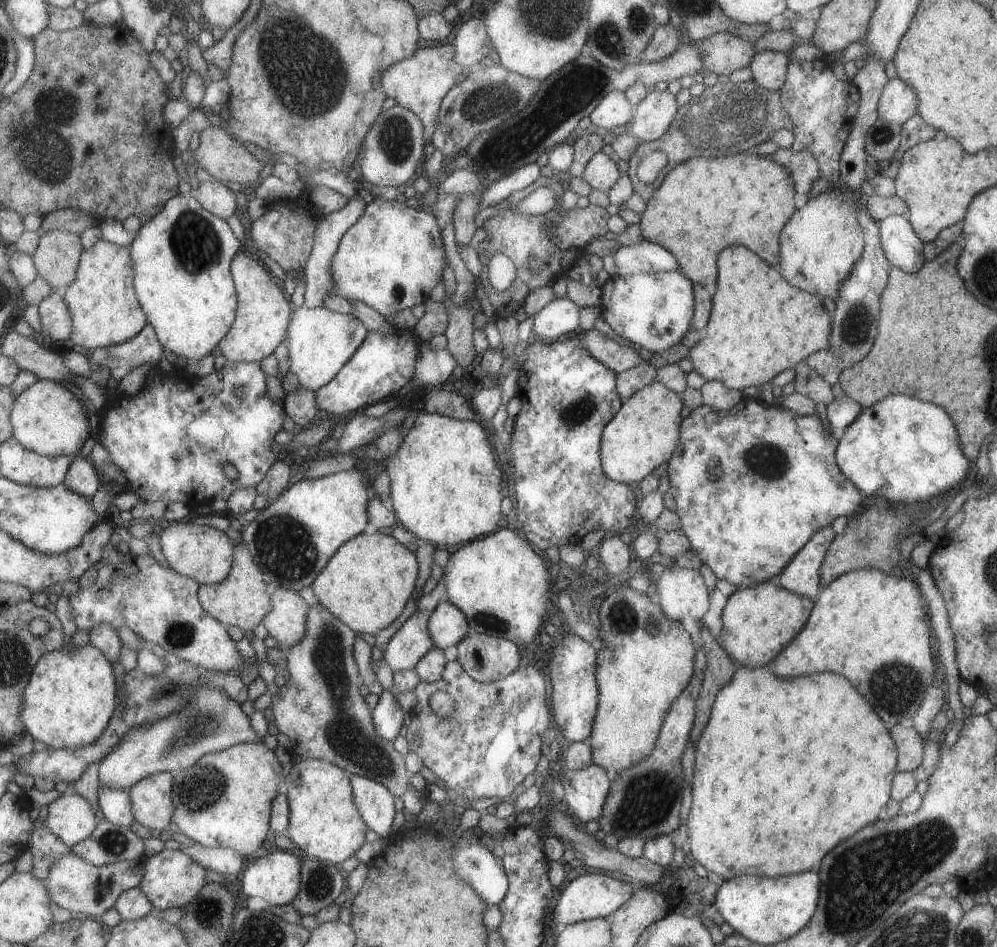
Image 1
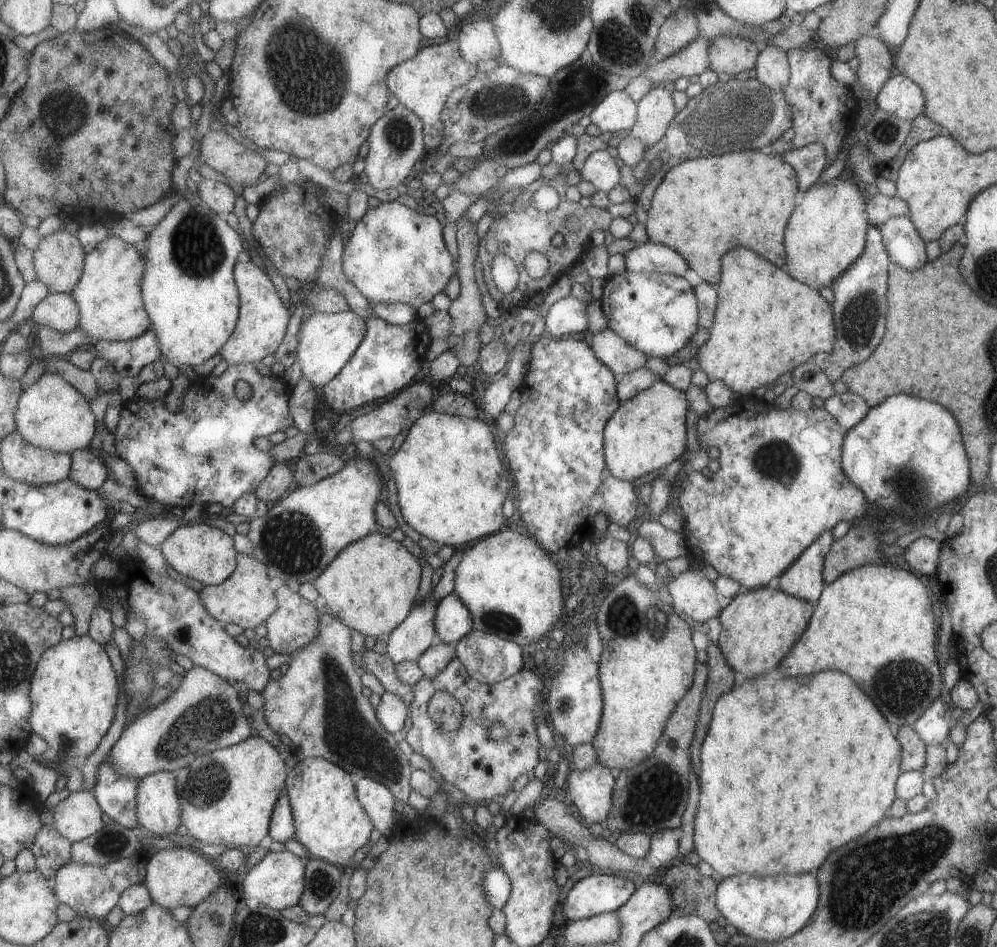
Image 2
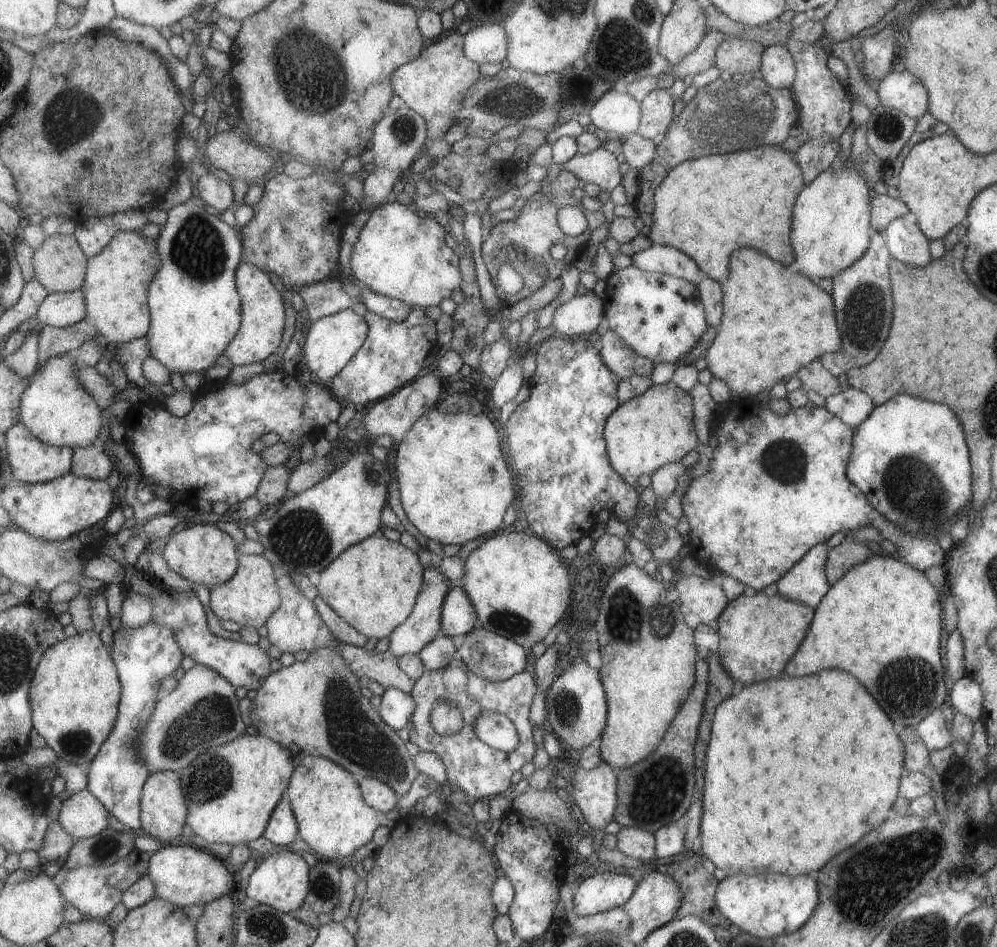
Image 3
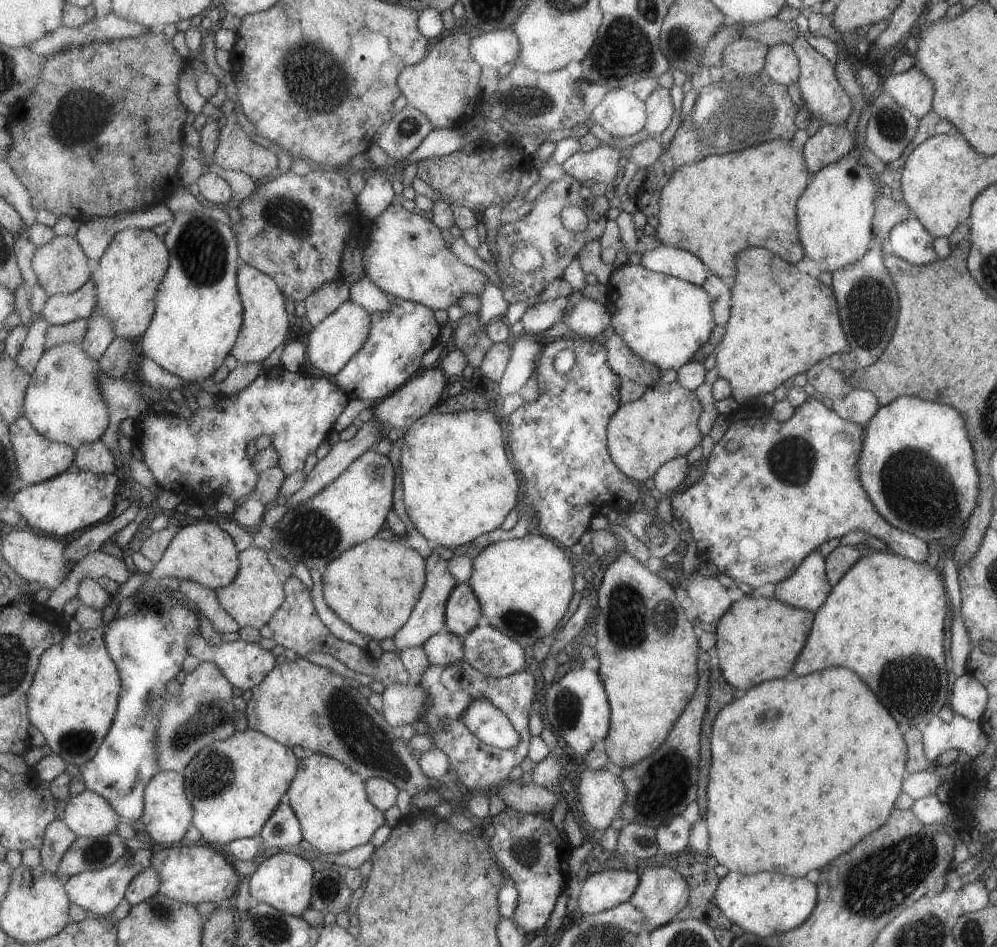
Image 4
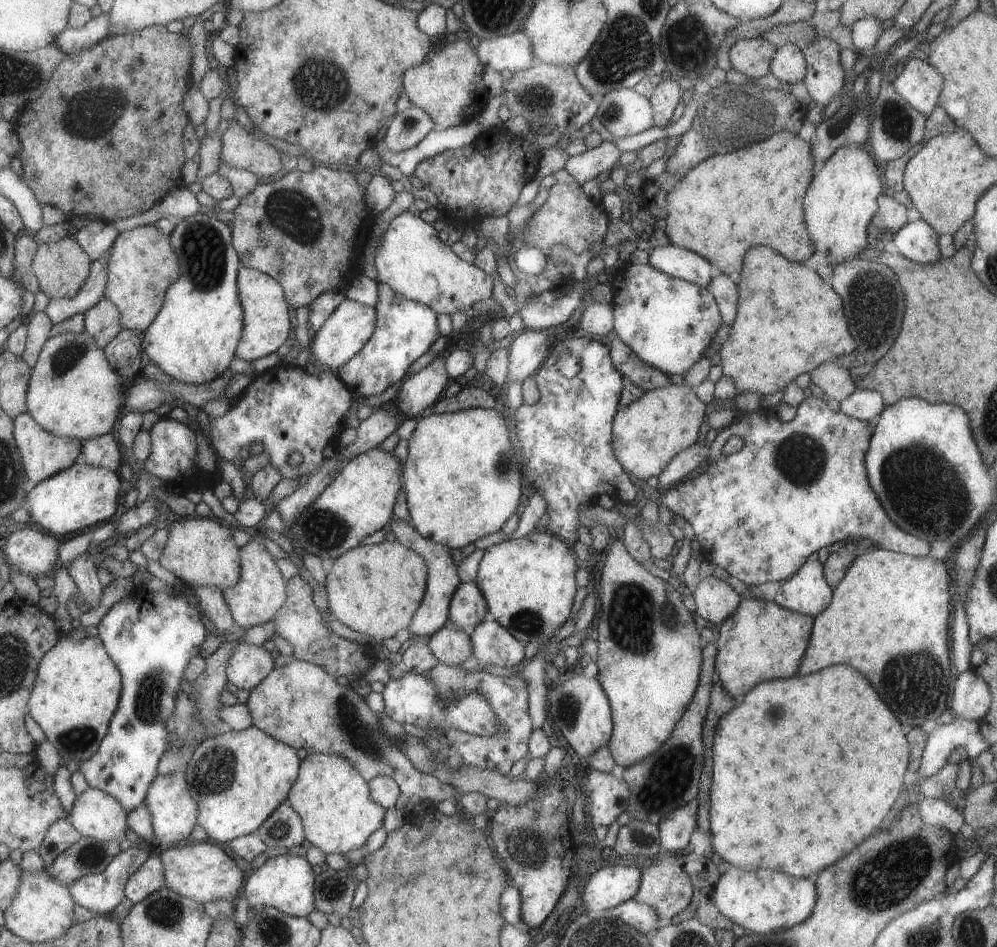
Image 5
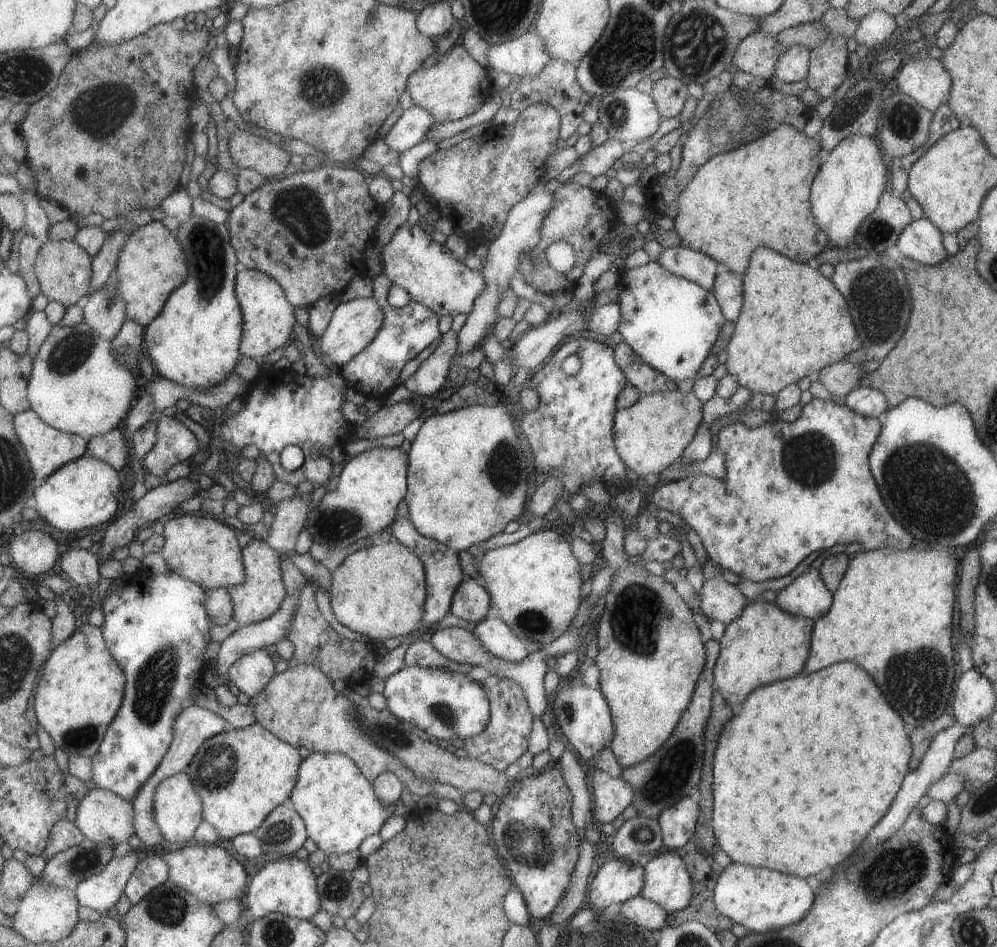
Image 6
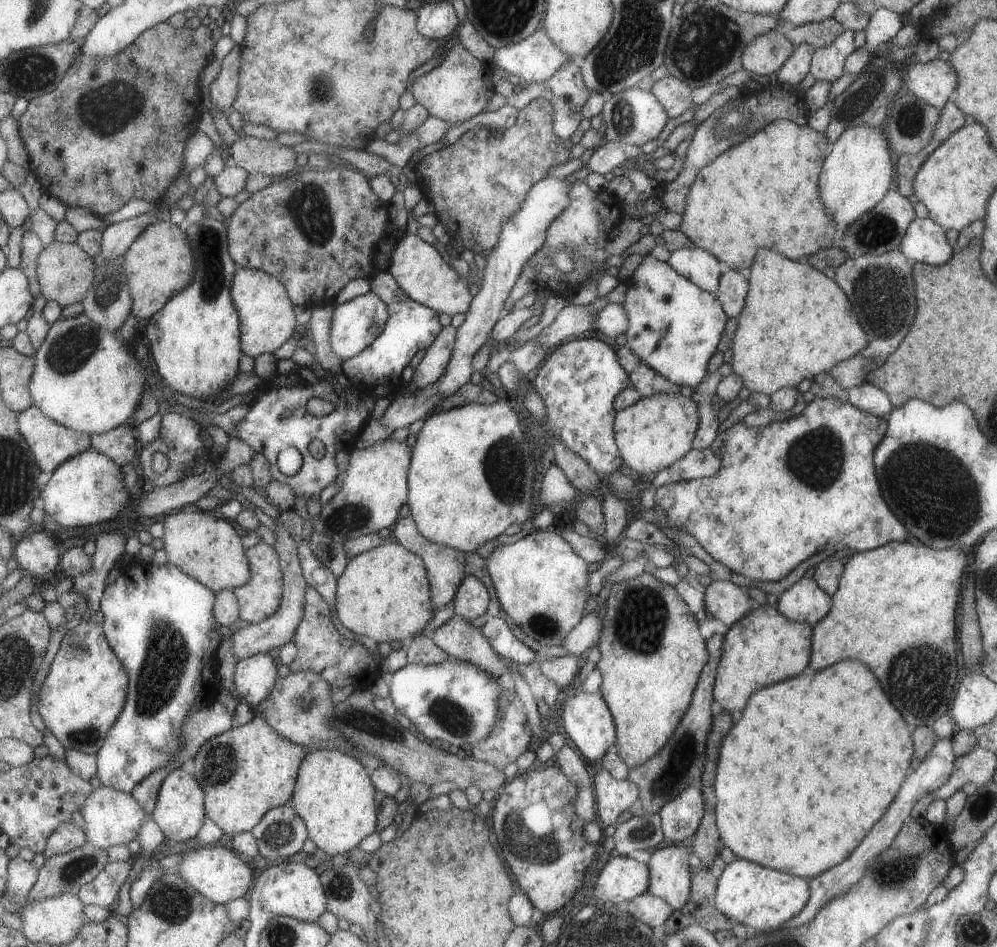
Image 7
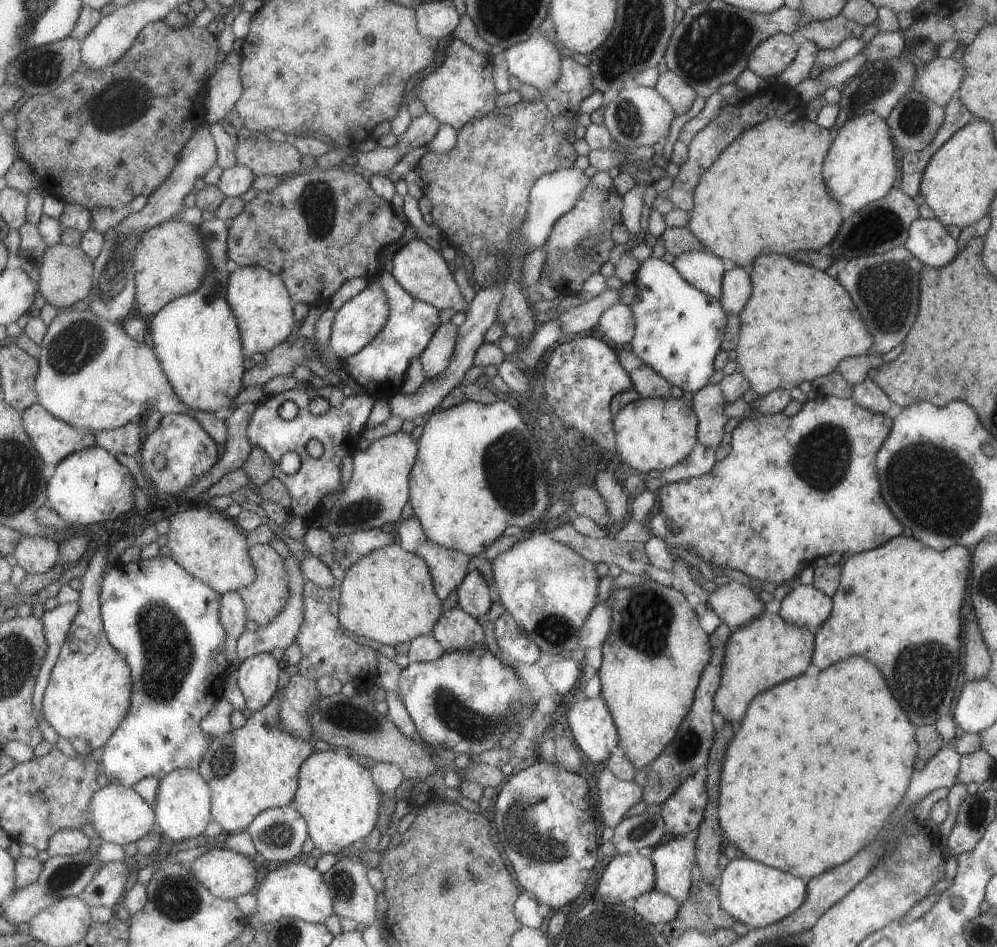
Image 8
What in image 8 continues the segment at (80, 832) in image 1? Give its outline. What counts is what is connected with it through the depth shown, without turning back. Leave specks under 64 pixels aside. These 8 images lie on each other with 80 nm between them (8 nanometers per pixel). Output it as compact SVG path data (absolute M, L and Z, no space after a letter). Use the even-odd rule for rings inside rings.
M107 785L95 790L91 796L88 822L102 842L126 845L136 842L156 828L154 804L147 804L132 787Z

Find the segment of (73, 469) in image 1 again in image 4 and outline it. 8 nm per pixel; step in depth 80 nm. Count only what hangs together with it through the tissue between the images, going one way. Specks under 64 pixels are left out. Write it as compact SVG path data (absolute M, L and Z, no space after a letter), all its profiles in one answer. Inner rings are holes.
M101 440L91 442L91 444L81 444L74 450L73 468L83 470L83 472L93 472L93 474L112 474L116 469L111 454Z

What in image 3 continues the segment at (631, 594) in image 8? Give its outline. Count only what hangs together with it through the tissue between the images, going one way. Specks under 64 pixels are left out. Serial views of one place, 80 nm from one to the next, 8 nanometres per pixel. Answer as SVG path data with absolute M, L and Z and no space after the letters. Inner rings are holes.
M633 562L623 563L617 566L616 572L607 577L608 581L602 585L603 595L601 596L601 602L599 602L599 614L597 614L597 620L595 620L595 631L597 634L597 644L599 644L599 653L601 656L601 667L598 669L598 674L603 686L603 692L605 694L605 700L607 704L607 718L605 718L605 728L599 736L599 741L596 743L602 763L607 764L611 768L629 768L633 764L645 759L649 754L655 751L655 748L659 745L661 738L667 731L667 726L671 724L671 720L675 718L677 710L681 708L681 704L685 701L685 698L689 696L689 692L694 684L694 665L697 660L696 649L694 646L694 634L693 630L687 626L684 622L685 611L681 609L681 606L677 601L669 602L665 598L665 591L667 590L667 584L657 580L654 580L645 574L641 567L637 567Z

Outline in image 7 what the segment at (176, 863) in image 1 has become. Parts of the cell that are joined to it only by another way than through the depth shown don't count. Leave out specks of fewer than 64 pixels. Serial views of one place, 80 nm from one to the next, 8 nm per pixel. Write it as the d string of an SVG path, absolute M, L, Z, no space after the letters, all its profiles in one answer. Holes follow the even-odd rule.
M225 842L216 845L204 846L181 853L182 857L173 869L175 874L185 880L195 892L213 904L226 904L237 898L243 897L249 890L254 874L247 866L247 860L228 848Z

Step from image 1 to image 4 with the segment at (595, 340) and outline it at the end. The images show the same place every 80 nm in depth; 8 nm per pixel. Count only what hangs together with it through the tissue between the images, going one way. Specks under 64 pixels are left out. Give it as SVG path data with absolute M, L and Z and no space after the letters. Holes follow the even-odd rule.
M612 334L604 342L607 366L620 379L633 380L639 384L645 384L648 387L654 386L661 376L657 366L648 364L645 360L641 360L637 354L634 354L625 345L625 342Z

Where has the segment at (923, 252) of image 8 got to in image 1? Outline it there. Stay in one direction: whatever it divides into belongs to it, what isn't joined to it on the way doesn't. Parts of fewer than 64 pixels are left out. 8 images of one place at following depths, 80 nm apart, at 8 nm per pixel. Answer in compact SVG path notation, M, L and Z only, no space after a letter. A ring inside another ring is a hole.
M890 215L878 223L881 249L890 267L905 273L915 273L925 260L923 243L913 232L911 224L903 215Z

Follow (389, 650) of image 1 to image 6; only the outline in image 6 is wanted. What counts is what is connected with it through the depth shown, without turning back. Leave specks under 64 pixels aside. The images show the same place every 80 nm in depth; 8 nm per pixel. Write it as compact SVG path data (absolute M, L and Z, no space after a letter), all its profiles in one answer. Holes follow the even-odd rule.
M396 516L394 521L391 523L392 539L396 540L406 546L410 551L413 551L425 571L426 580L426 599L423 607L423 616L421 622L418 624L419 628L422 629L426 626L431 626L435 629L434 624L437 624L445 613L450 610L450 604L454 590L458 587L458 584L463 581L463 572L460 567L460 560L457 556L457 551L447 548L443 543L437 542L433 539L425 538L421 536L417 529L412 525L410 519Z

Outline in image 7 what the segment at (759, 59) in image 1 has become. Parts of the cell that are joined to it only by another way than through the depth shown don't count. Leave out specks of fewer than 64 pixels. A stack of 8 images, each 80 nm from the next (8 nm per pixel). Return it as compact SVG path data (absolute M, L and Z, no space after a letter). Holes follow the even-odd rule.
M805 43L795 47L791 56L776 71L777 83L798 87L809 71L813 50L813 47Z

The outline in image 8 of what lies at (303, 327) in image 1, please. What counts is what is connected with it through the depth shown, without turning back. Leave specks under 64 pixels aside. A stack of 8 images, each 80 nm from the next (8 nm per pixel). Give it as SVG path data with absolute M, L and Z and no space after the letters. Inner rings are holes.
M376 279L368 280L367 288L361 290L357 296L347 300L334 311L331 324L329 347L339 360L347 359L356 354L383 329L388 320L388 304L381 286Z

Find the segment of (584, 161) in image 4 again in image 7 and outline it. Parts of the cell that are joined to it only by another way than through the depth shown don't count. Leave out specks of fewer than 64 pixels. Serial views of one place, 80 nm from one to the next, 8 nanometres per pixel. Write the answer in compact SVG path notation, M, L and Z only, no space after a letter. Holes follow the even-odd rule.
M606 141L603 146L599 146L597 150L589 156L587 168L591 173L605 175L612 171L629 158L640 154L637 147L634 145L627 145L621 142Z

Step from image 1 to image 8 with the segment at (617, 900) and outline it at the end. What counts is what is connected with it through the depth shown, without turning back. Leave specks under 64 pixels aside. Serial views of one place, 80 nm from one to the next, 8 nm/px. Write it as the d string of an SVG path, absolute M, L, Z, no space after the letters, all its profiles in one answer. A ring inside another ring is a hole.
M638 853L614 854L597 884L597 893L604 901L619 900L623 903L650 892L655 885L651 860Z

